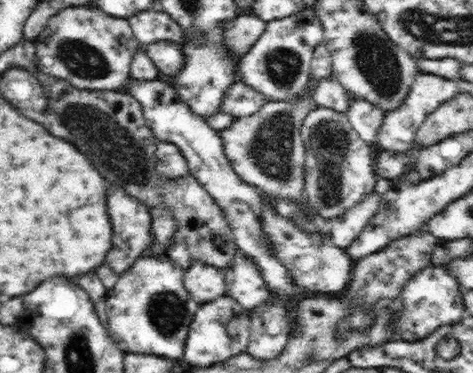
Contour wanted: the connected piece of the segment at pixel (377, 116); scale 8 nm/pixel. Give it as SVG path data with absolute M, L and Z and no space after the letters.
M351 96L349 109L345 111L349 116L352 127L359 136L369 143L377 143L377 131L382 125L385 111L364 99Z

